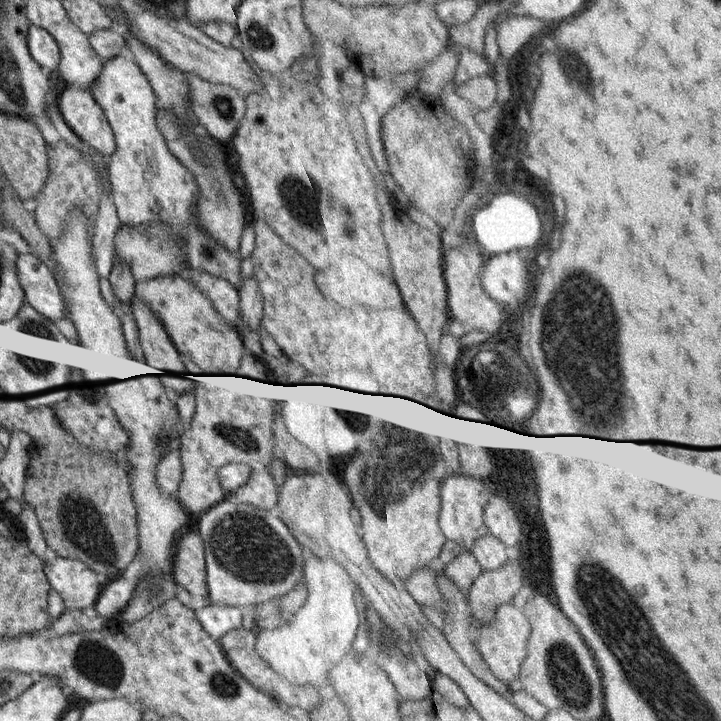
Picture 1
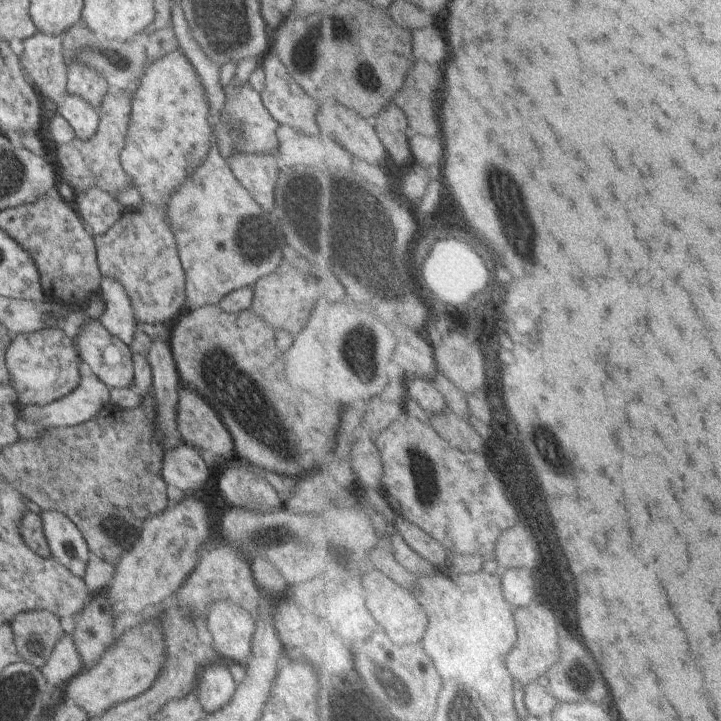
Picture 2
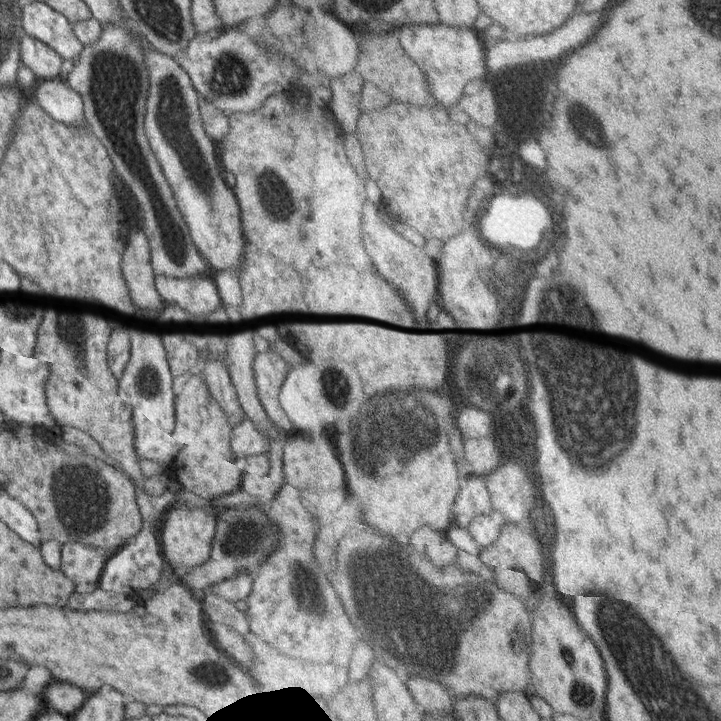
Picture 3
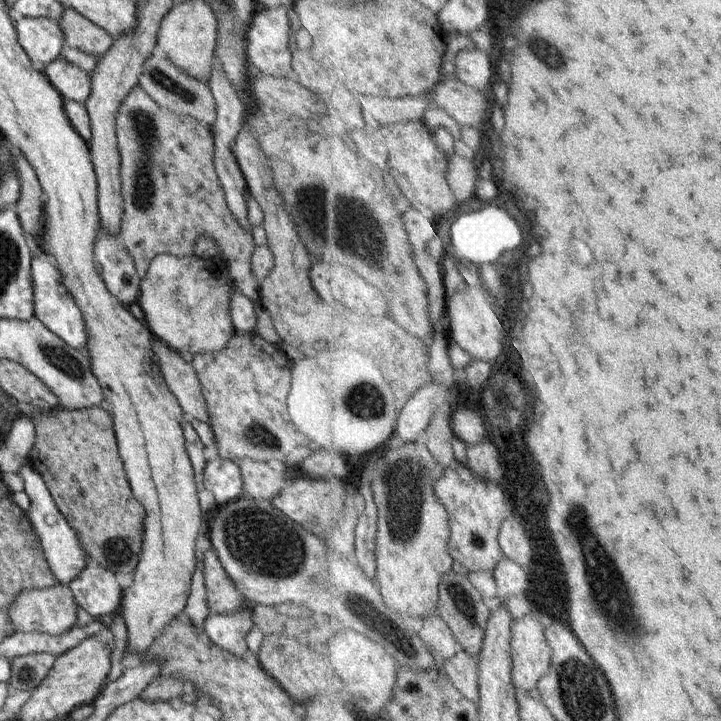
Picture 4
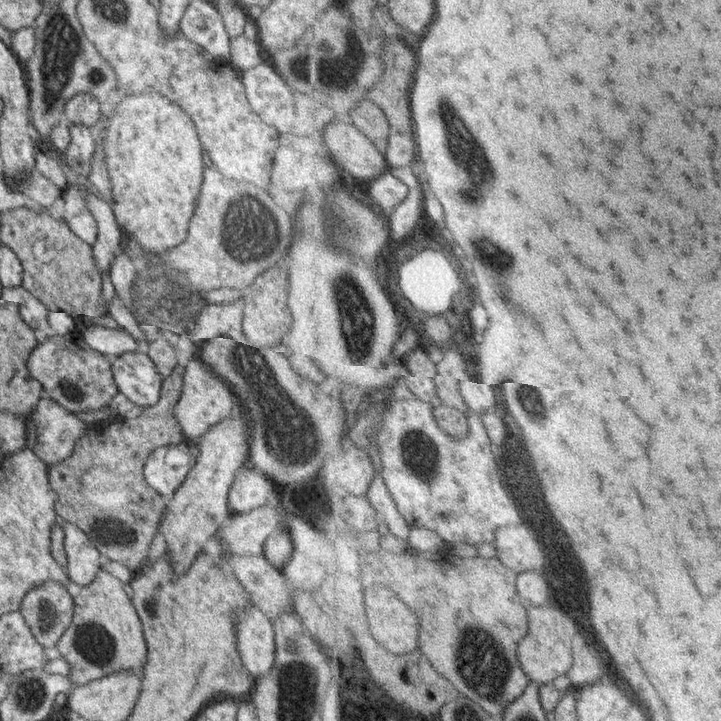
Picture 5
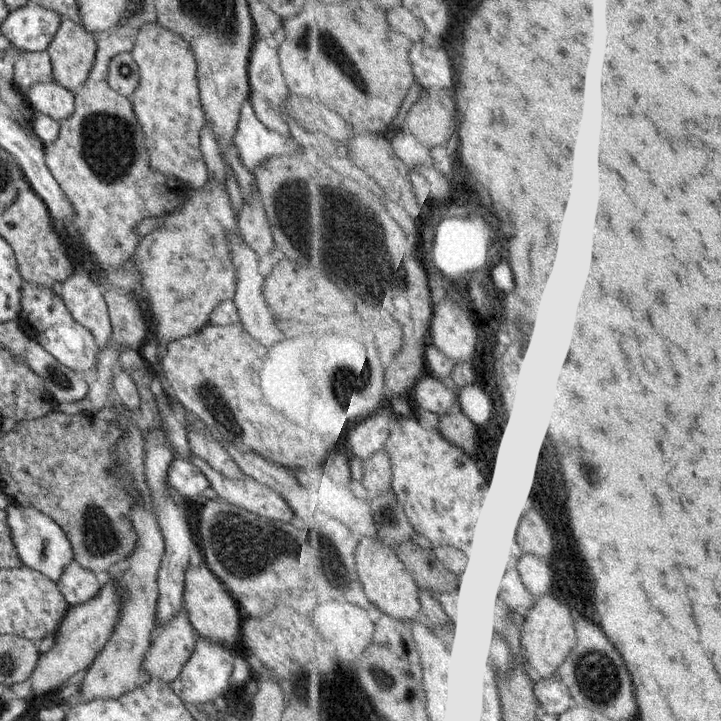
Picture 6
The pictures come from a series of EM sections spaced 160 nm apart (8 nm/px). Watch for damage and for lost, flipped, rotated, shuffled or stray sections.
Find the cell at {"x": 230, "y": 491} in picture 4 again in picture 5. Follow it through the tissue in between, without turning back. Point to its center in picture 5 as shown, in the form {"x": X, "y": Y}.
{"x": 164, "y": 470}

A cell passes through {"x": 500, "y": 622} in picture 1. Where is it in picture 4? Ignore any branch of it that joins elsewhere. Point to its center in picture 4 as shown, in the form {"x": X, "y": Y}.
{"x": 532, "y": 660}

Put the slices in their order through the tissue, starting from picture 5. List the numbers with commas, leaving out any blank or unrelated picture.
5, 2, 6, 4, 1, 3

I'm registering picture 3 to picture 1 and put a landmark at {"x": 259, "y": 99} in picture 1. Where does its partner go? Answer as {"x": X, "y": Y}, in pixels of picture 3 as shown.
{"x": 246, "y": 101}

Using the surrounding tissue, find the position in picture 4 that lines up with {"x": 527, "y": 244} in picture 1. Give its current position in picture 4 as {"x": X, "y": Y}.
{"x": 522, "y": 242}

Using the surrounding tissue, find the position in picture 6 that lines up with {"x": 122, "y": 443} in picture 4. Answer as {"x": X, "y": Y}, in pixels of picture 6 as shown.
{"x": 97, "y": 442}

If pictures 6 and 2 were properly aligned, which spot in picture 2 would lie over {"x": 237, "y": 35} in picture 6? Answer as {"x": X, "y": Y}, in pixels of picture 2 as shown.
{"x": 242, "y": 26}

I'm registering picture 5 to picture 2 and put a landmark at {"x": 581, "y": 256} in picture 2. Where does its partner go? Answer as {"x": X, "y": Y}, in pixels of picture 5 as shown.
{"x": 571, "y": 255}

